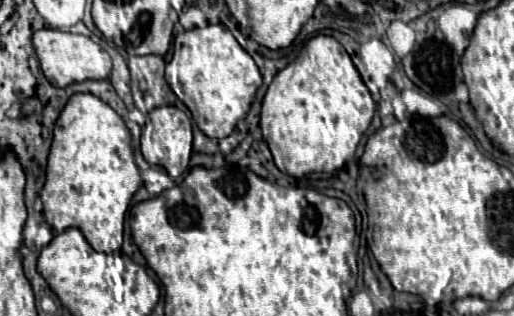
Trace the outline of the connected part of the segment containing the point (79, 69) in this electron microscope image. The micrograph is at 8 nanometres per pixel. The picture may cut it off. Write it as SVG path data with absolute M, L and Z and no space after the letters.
M41 29L33 35L33 47L39 57L43 75L53 87L67 87L75 81L87 79L107 79L111 73L111 57L85 35L63 33L59 29Z

